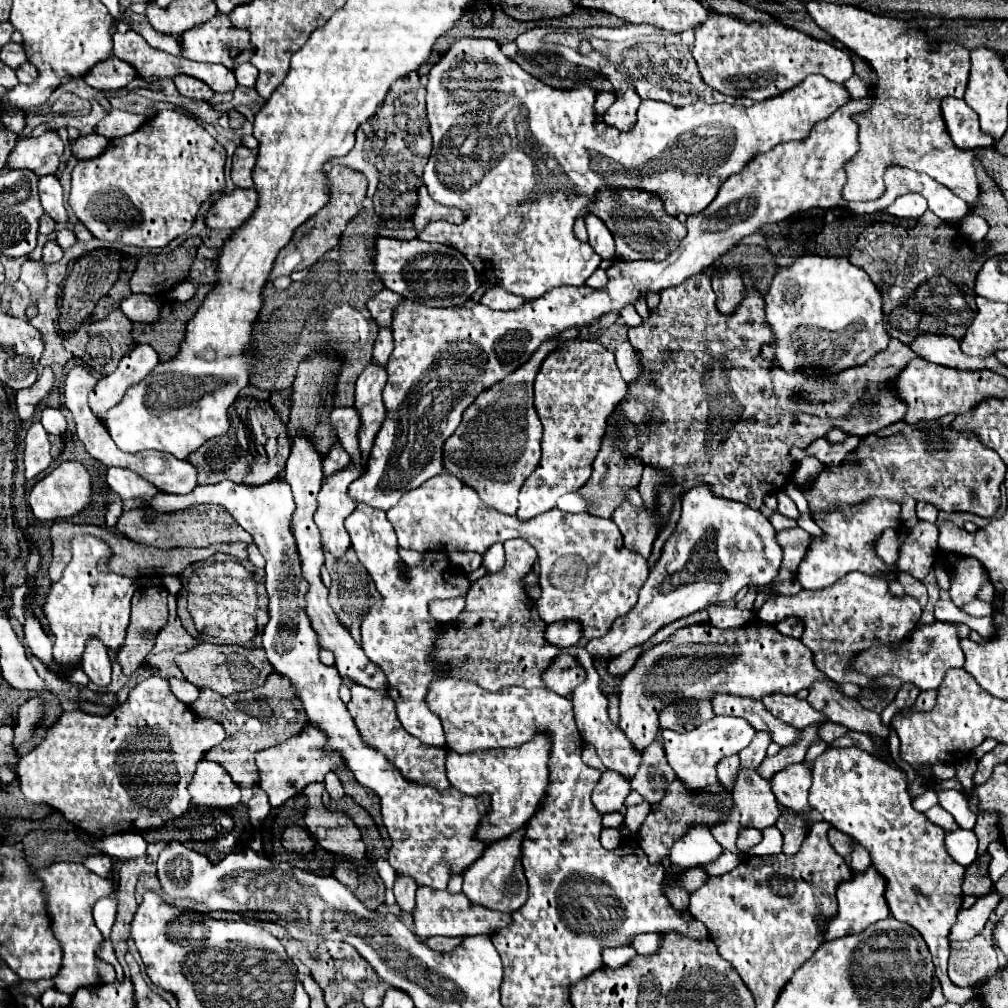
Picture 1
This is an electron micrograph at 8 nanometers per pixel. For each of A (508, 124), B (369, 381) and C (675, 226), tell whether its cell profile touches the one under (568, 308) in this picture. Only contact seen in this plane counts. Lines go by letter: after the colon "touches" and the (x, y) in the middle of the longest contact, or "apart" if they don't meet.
A: touches (767, 151)
B: touches (385, 412)
C: touches (653, 259)

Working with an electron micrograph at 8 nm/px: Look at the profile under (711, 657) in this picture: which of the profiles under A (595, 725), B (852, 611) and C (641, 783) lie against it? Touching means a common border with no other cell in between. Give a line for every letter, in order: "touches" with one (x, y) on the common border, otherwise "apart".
A: touches (629, 739)
B: touches (823, 671)
C: touches (651, 743)

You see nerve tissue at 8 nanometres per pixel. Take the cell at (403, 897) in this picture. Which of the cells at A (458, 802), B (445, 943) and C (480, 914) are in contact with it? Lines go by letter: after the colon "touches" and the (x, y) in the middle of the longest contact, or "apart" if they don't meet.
A: touches (408, 877)
B: apart
C: touches (414, 900)

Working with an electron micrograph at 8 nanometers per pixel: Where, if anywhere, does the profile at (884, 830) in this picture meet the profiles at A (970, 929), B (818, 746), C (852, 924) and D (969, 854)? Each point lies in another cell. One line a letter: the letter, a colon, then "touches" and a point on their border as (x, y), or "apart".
A: touches (951, 926)
B: touches (817, 757)
C: touches (884, 888)
D: touches (949, 853)

